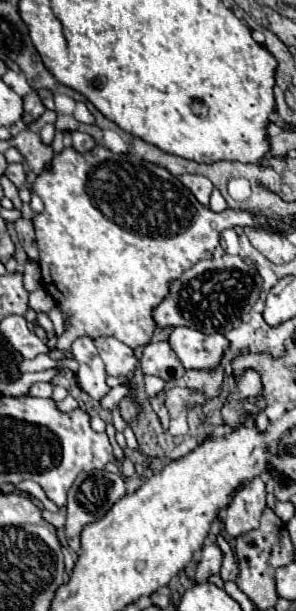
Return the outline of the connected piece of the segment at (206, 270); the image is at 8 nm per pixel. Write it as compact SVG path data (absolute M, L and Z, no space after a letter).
M223 254L221 258L201 260L181 278L173 280L169 286L169 294L153 308L151 314L157 328L187 326L203 334L225 334L243 322L251 306L259 300L261 290L263 280L253 266L245 264L239 256Z

